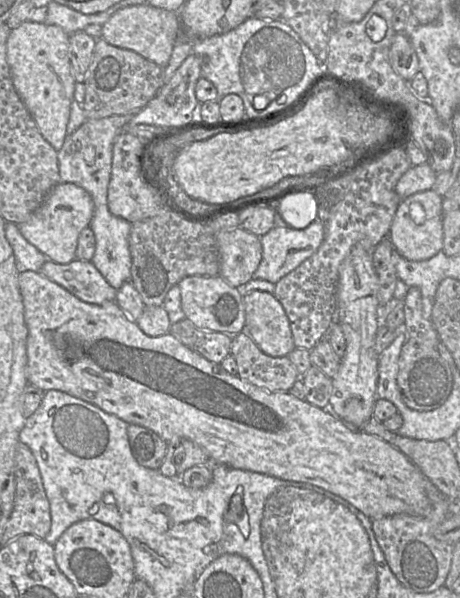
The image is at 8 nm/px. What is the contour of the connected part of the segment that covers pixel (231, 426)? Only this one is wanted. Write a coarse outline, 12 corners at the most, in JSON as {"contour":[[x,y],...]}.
{"contour":[[19,273],[27,379],[211,464],[426,516],[382,438]]}

